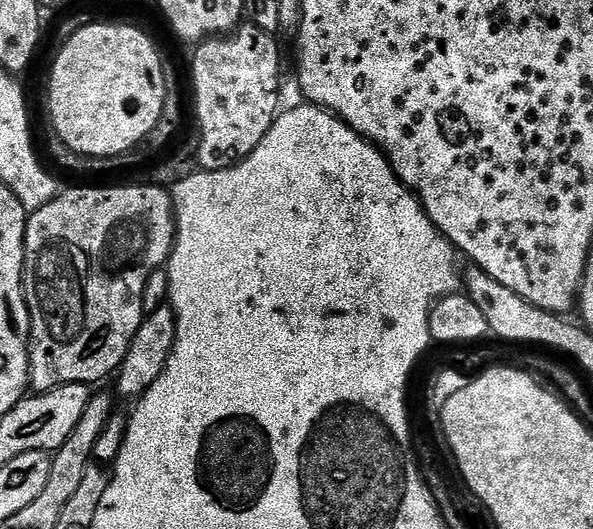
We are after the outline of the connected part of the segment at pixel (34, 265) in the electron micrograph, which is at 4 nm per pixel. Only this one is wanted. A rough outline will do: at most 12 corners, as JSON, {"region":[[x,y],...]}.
{"region":[[167,188],[30,214],[36,393],[111,378],[172,254]]}

